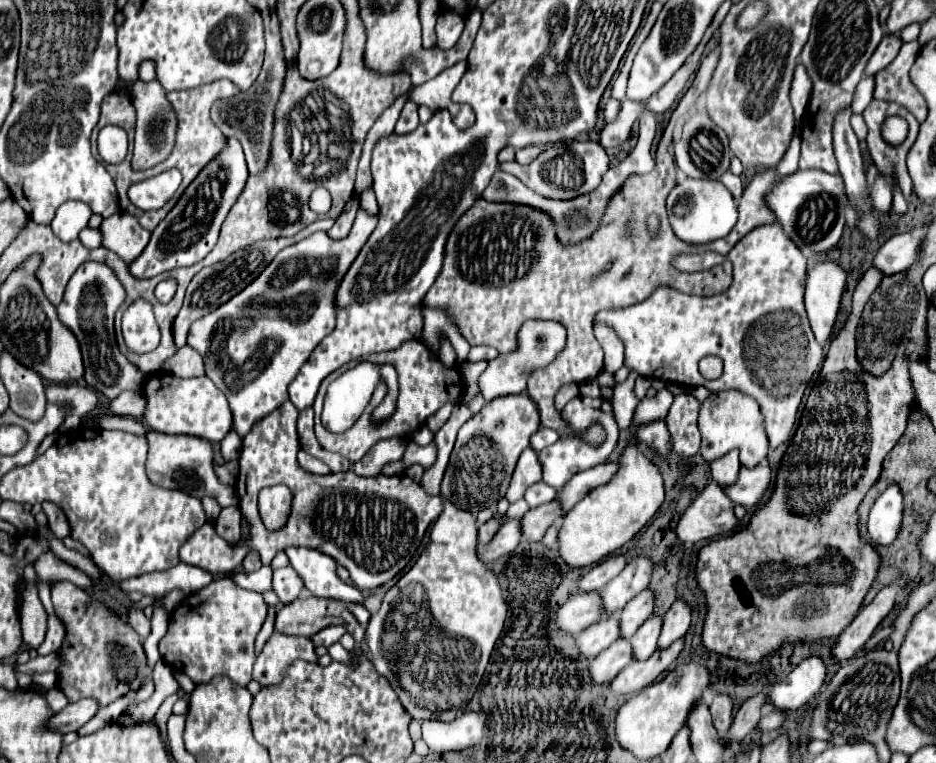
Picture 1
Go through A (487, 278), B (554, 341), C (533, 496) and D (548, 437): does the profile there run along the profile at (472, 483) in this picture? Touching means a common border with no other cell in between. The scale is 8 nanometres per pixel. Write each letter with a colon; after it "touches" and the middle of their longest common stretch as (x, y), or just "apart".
A: touches (535, 405)
B: touches (505, 394)
C: apart
D: touches (533, 434)

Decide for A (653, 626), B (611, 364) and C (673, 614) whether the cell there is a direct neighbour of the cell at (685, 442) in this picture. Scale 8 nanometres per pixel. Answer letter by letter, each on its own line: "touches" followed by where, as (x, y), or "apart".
A: apart
B: apart
C: apart

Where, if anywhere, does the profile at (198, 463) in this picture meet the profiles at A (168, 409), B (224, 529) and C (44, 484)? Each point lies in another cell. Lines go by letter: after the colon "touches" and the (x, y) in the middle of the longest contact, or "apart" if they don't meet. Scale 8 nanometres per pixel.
A: touches (181, 434)
B: touches (230, 505)
C: touches (158, 484)

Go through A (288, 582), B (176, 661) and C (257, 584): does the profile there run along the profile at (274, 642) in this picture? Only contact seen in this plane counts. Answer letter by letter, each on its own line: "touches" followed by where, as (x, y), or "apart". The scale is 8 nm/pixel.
A: apart
B: touches (252, 668)
C: apart

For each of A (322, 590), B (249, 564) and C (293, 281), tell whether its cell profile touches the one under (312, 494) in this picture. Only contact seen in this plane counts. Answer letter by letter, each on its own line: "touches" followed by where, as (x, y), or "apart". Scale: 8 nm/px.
A: touches (316, 550)
B: touches (259, 555)
C: touches (265, 416)

